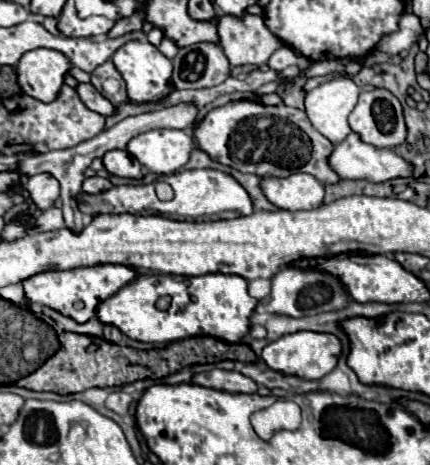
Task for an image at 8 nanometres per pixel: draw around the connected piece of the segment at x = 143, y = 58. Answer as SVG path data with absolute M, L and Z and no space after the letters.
M131 40L125 46L117 48L111 60L127 84L127 94L131 102L153 102L165 98L173 90L173 86L169 84L171 70L173 70L171 60L167 60L151 42Z

